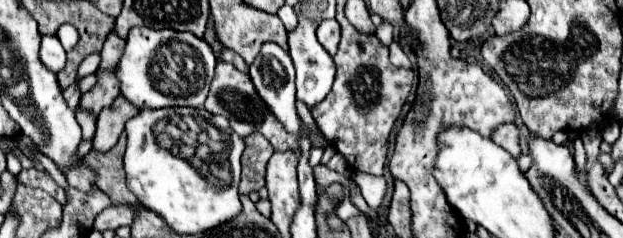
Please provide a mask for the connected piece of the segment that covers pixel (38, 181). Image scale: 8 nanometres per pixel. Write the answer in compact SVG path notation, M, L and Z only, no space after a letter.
M35 168L22 169L18 175L19 181L25 183L25 185L33 188L42 189L47 191L51 197L55 197L61 205L65 205L65 191L53 181L53 177L45 171L37 170Z

